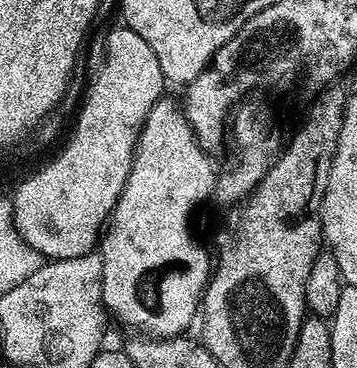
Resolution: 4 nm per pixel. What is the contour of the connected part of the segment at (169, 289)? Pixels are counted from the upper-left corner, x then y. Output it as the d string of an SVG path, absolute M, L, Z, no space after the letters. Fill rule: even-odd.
M164 97L153 105L139 134L125 189L121 189L101 239L103 306L125 326L132 327L132 332L156 339L174 339L182 336L186 332L183 330L194 319L196 322L213 263L207 260L206 249L191 232L191 218L199 203L212 198L217 171L211 168L211 159L212 156L197 141L182 106L176 100L174 103L170 97Z

